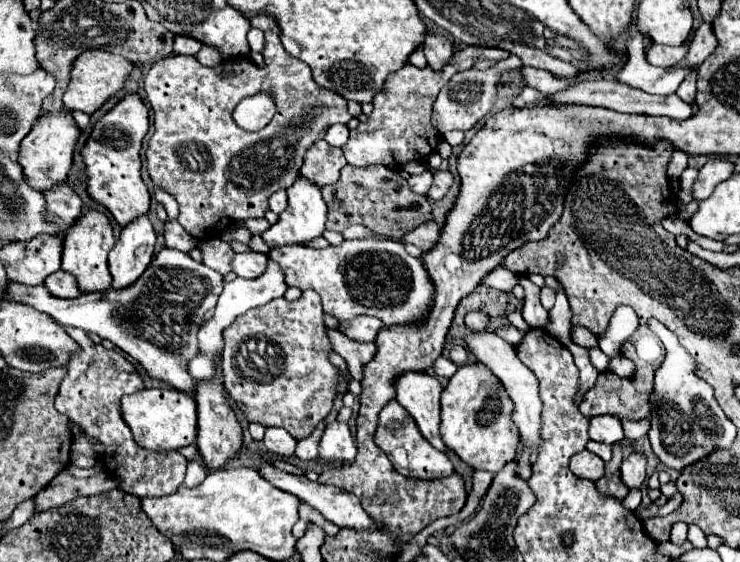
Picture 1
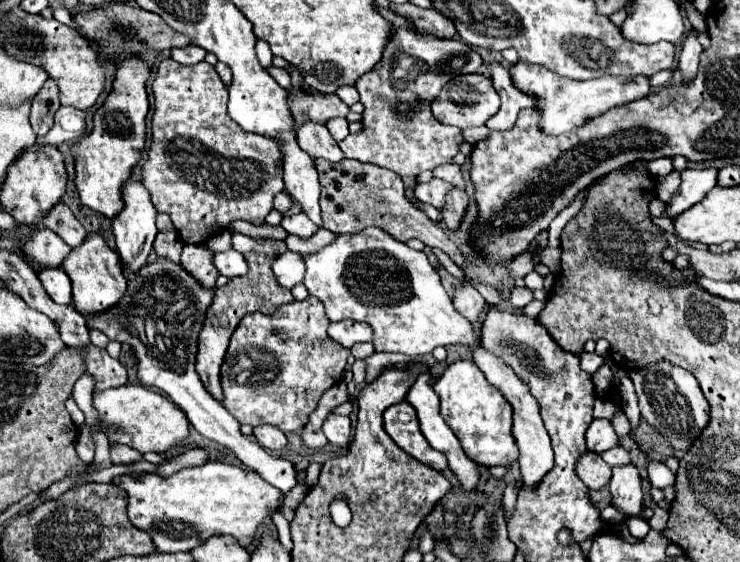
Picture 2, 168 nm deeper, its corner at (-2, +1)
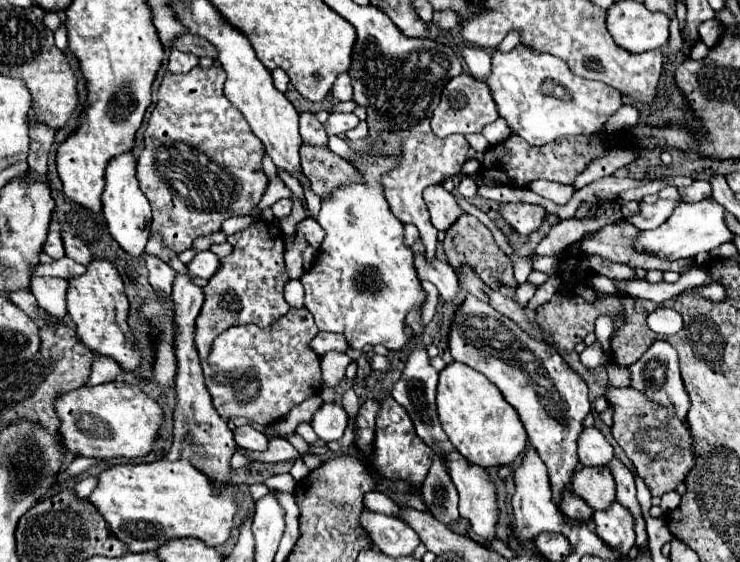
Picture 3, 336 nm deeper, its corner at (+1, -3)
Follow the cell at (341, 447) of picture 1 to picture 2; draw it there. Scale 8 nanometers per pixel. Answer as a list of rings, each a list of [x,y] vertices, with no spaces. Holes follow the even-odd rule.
[[[329,414],[325,424],[323,424],[323,432],[325,432],[325,436],[327,436],[327,440],[331,444],[347,448],[349,434],[351,434],[351,420],[349,420],[349,416]]]

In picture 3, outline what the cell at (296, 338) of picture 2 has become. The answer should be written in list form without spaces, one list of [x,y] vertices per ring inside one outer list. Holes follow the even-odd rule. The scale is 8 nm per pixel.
[[[290,308],[288,314],[268,328],[238,324],[220,334],[212,354],[202,362],[206,386],[218,414],[224,420],[248,418],[254,424],[270,426],[294,406],[318,394],[322,388],[322,368],[320,356],[310,346],[318,332],[306,308]]]

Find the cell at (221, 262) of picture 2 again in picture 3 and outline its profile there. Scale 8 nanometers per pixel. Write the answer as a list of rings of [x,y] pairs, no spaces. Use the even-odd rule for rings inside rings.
[[[204,250],[204,252],[198,252],[194,256],[194,260],[188,264],[188,270],[198,276],[198,278],[206,278],[210,280],[218,270],[220,270],[220,258],[210,252],[210,250]]]

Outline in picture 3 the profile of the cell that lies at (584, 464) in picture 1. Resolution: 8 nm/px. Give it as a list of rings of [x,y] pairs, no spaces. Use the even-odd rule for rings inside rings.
[[[584,466],[572,478],[572,490],[594,510],[602,510],[616,498],[616,484],[606,466]]]

